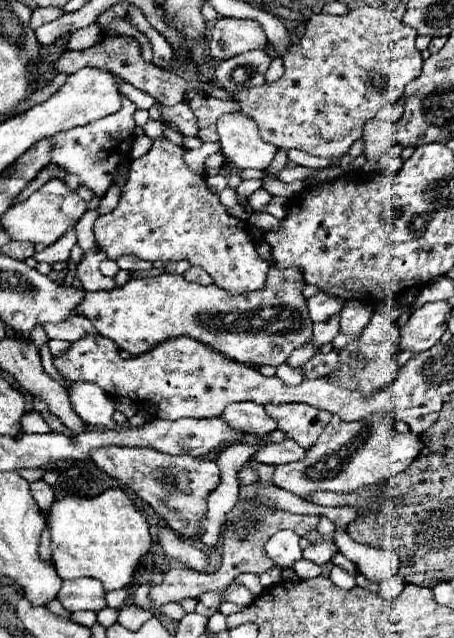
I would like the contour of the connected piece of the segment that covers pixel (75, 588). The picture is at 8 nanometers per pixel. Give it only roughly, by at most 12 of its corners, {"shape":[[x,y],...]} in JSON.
{"shape":[[93,577],[65,579],[57,599],[69,613],[107,607]]}

